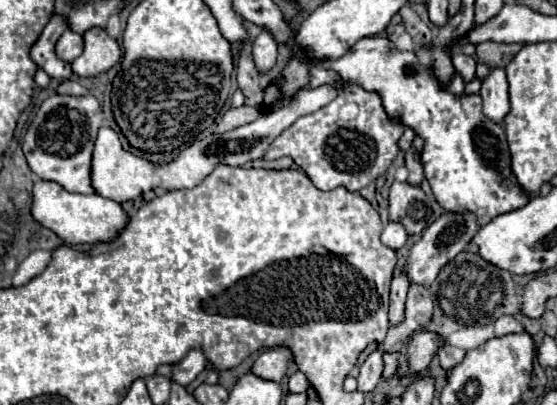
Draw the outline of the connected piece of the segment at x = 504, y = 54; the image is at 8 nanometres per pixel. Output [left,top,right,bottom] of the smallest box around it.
[477,41,521,67]

